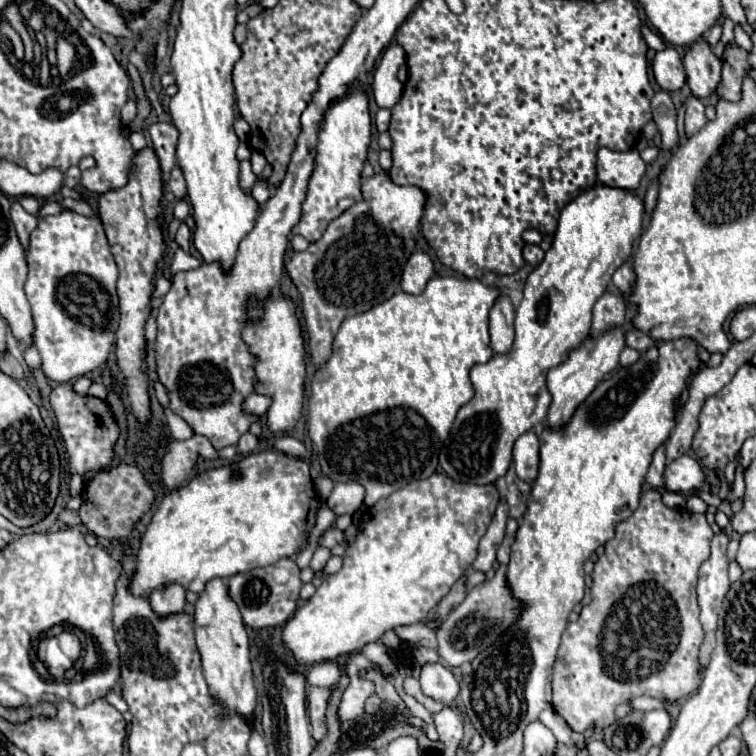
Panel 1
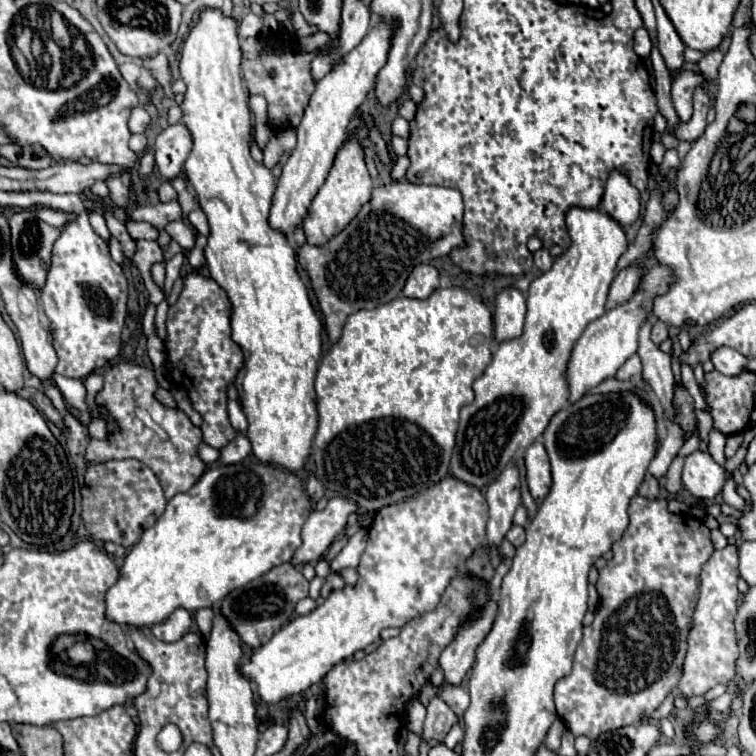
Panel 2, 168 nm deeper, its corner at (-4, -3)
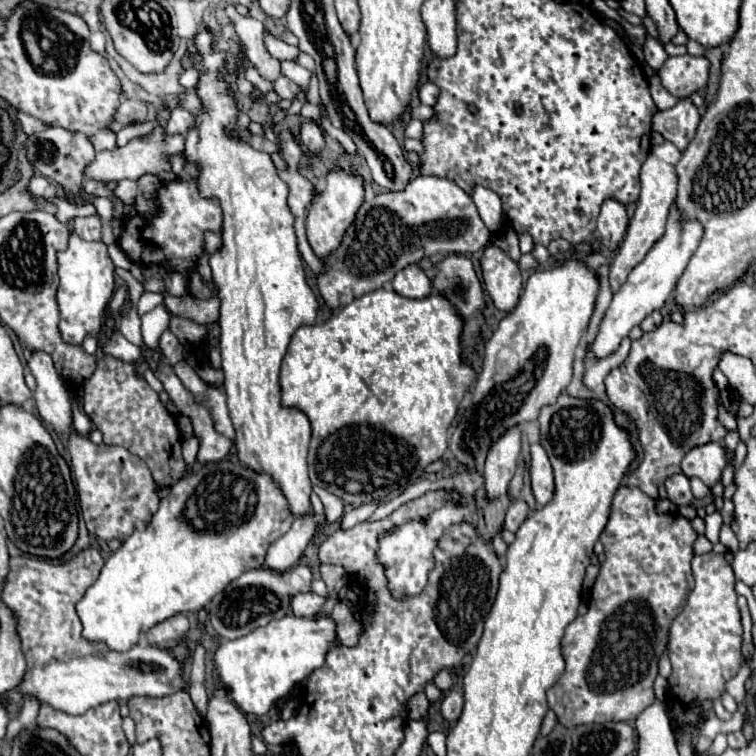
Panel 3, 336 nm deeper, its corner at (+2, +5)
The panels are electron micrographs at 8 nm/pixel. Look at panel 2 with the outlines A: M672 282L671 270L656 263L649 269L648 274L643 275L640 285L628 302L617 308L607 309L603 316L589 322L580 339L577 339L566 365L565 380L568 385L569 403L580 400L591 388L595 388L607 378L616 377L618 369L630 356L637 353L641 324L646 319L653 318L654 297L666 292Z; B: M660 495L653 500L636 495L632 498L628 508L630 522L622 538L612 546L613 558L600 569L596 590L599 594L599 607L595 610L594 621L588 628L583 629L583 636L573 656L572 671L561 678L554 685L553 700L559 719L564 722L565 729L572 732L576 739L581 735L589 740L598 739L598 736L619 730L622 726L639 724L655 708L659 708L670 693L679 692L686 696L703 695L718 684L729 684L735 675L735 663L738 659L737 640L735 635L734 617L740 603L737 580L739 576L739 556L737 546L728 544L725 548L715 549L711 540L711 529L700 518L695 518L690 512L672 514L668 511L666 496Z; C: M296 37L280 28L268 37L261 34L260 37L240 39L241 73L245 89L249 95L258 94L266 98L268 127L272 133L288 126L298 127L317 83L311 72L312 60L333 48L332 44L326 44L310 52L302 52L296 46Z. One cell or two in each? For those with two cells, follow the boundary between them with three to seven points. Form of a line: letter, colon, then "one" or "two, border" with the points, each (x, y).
A: one
B: two, border (714, 548), (700, 570), (698, 594), (677, 691)
C: one

